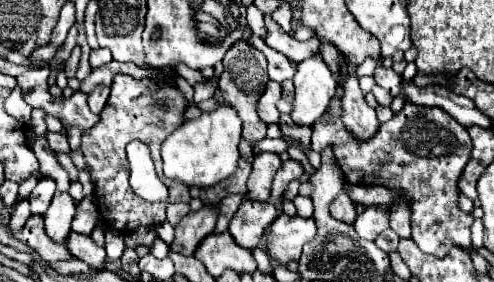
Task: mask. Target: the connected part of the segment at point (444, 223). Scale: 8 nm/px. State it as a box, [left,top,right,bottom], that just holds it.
[310,96,474,258]

